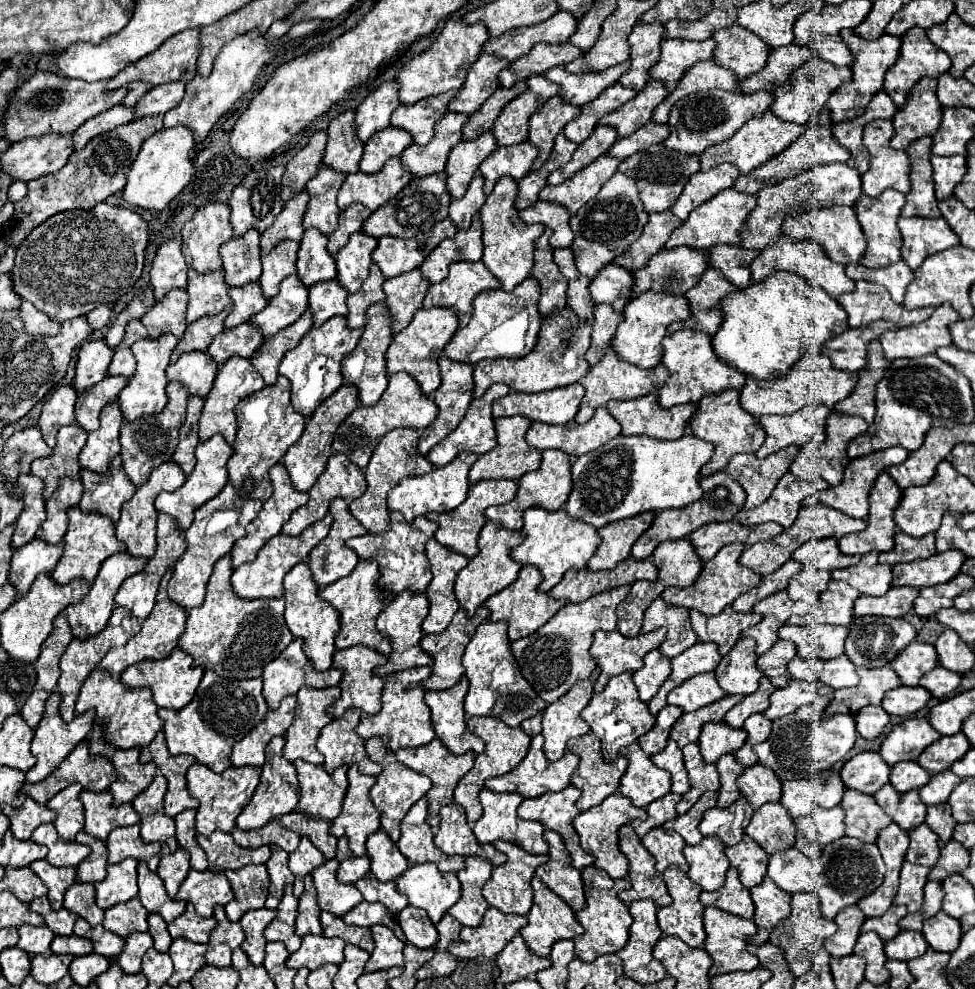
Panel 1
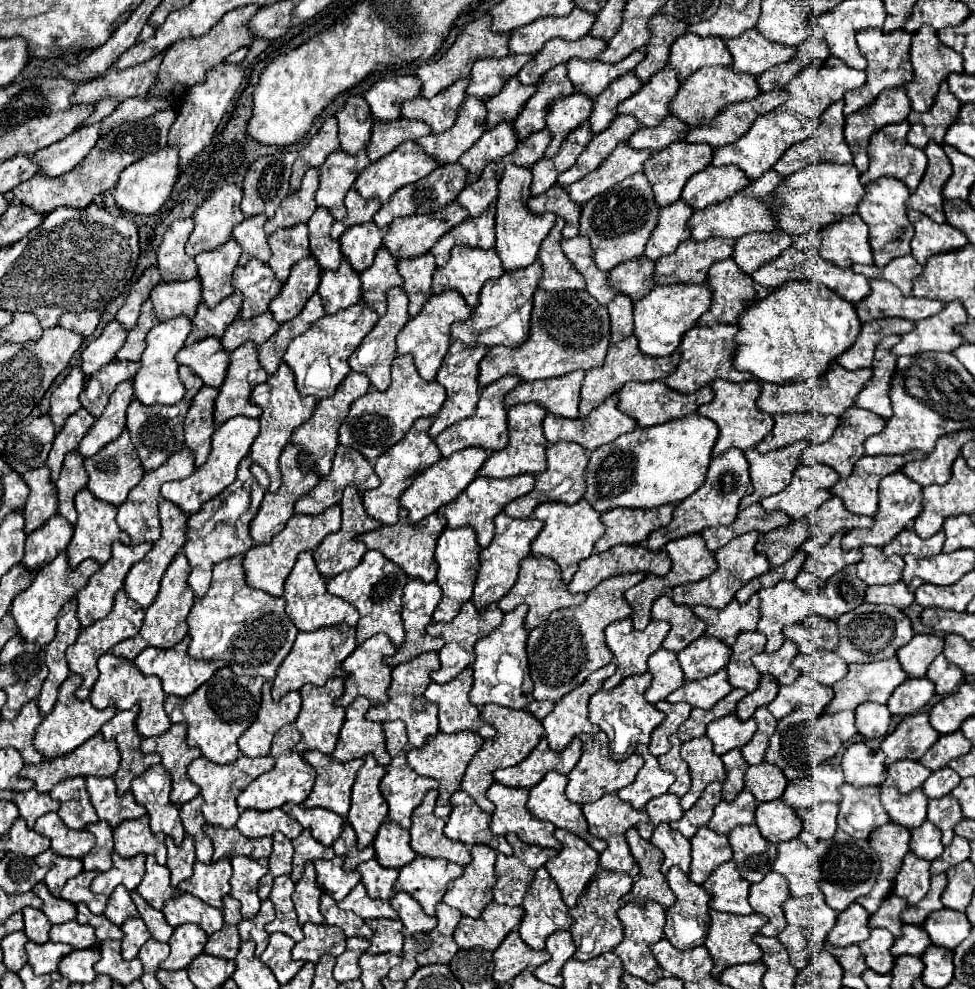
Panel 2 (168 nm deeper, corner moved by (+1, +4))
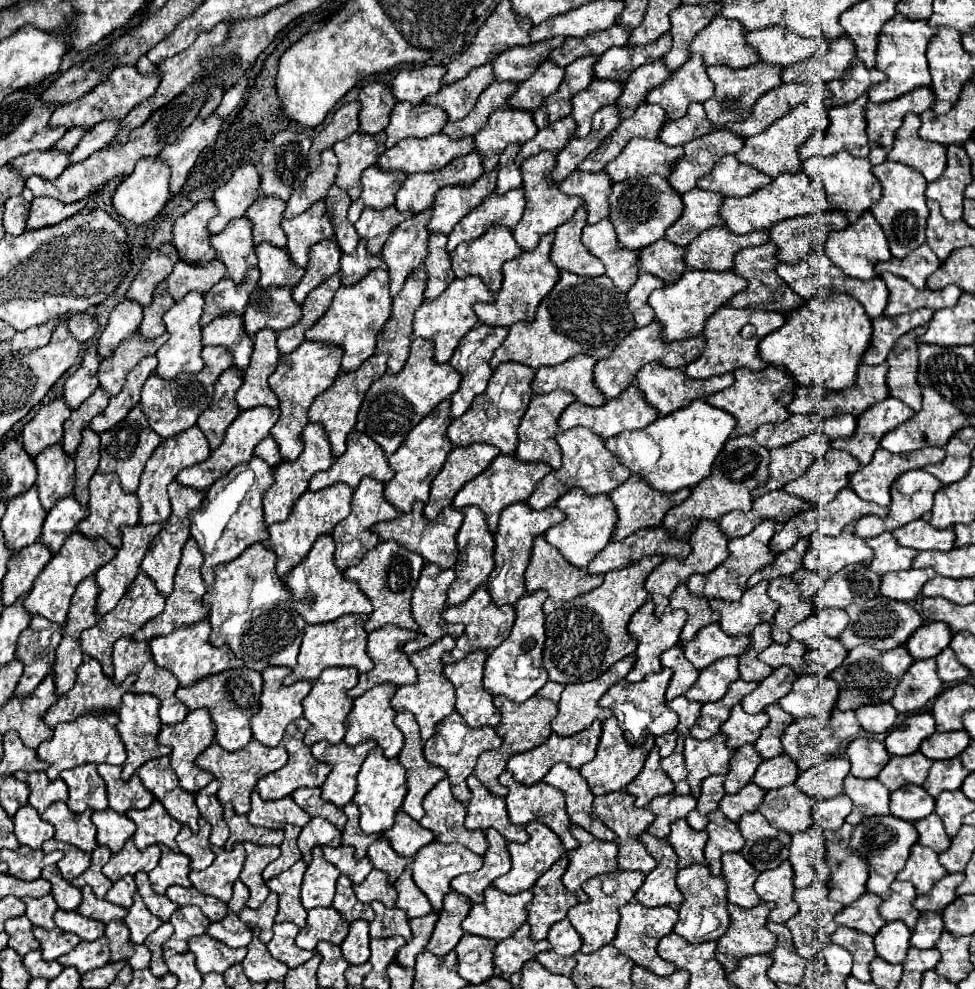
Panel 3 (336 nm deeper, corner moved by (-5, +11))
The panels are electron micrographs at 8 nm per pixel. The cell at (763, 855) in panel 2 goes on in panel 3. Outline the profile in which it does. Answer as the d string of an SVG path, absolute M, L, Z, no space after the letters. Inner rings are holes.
M760 811L742 815L738 827L746 841L740 853L754 869L774 869L788 859L790 835L774 829Z

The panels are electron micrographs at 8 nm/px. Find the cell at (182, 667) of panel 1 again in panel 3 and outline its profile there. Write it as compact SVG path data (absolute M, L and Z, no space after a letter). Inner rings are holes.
M202 619L202 621L194 623L194 625L180 627L174 633L168 633L168 635L162 635L162 637L154 637L150 641L152 655L154 655L154 659L156 659L156 663L160 667L168 669L174 677L178 677L182 687L188 687L188 685L196 683L198 679L204 679L208 675L216 675L216 673L226 671L226 669L244 667L244 662L240 661L230 651L228 645L222 645L222 647L210 645L208 635L210 635L210 623L208 623L208 619Z

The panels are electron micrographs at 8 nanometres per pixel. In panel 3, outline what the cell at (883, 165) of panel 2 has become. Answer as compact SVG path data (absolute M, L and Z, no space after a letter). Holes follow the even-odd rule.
M908 113L896 133L896 141L892 151L888 153L888 159L918 169L926 177L926 181L936 181L946 167L946 145L924 141L918 135L918 127L920 117L916 113Z

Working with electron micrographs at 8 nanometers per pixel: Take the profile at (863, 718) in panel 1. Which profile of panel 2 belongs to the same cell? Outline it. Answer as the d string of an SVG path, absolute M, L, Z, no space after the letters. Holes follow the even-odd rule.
M864 702L856 708L856 728L864 738L882 738L890 726L890 710L882 704Z

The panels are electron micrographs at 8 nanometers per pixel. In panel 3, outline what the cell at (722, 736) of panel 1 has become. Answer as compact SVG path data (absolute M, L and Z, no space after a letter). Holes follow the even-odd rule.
M736 705L730 711L728 721L722 725L722 733L728 735L726 745L730 749L738 749L746 743L756 743L762 729L768 725L770 717L766 713L758 713L758 715L748 715L742 705Z

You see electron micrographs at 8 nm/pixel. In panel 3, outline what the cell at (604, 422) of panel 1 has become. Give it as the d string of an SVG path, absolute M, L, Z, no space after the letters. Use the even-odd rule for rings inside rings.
M630 385L624 393L620 393L620 397L610 399L608 403L604 403L602 407L588 407L580 401L570 403L566 407L566 411L562 413L562 417L558 419L558 427L562 431L572 429L572 427L588 427L590 431L594 431L596 435L600 435L602 439L614 437L622 431L636 431L636 429L644 429L646 425L650 425L652 421L658 419L658 409L648 405L644 399L644 393L640 393L640 389L636 385Z

